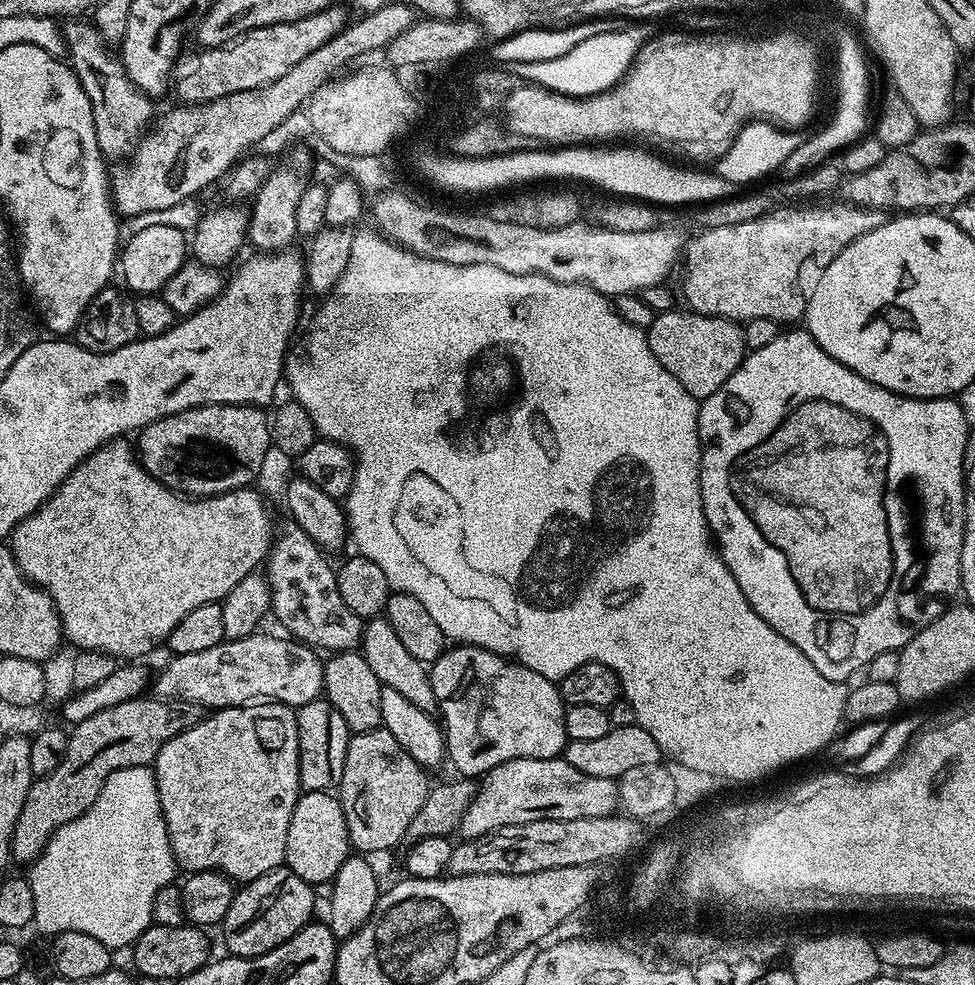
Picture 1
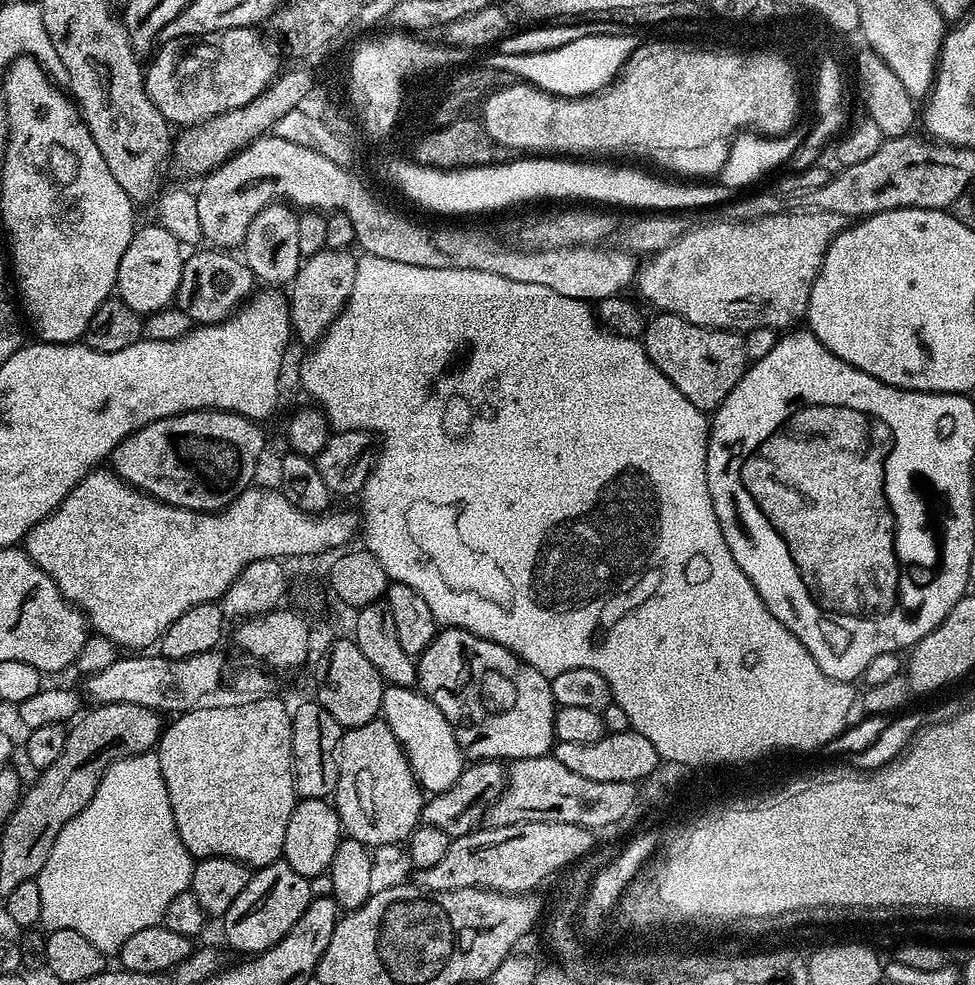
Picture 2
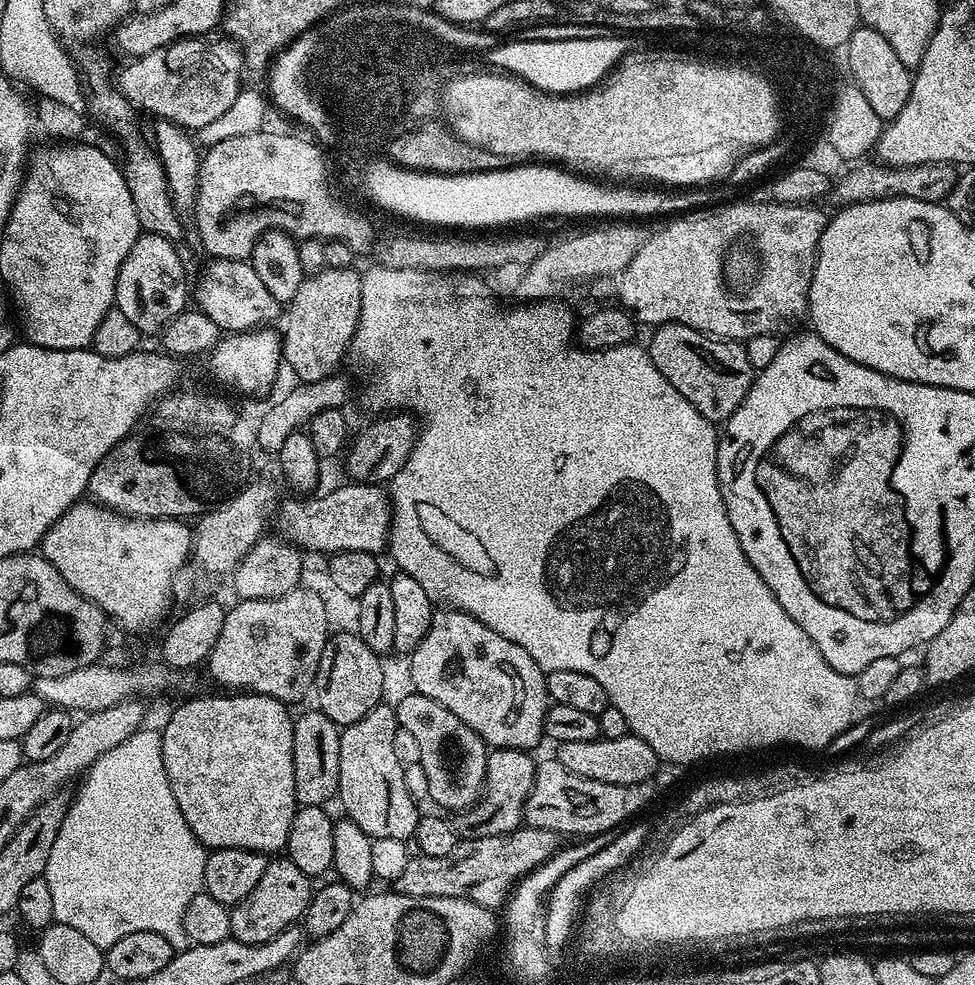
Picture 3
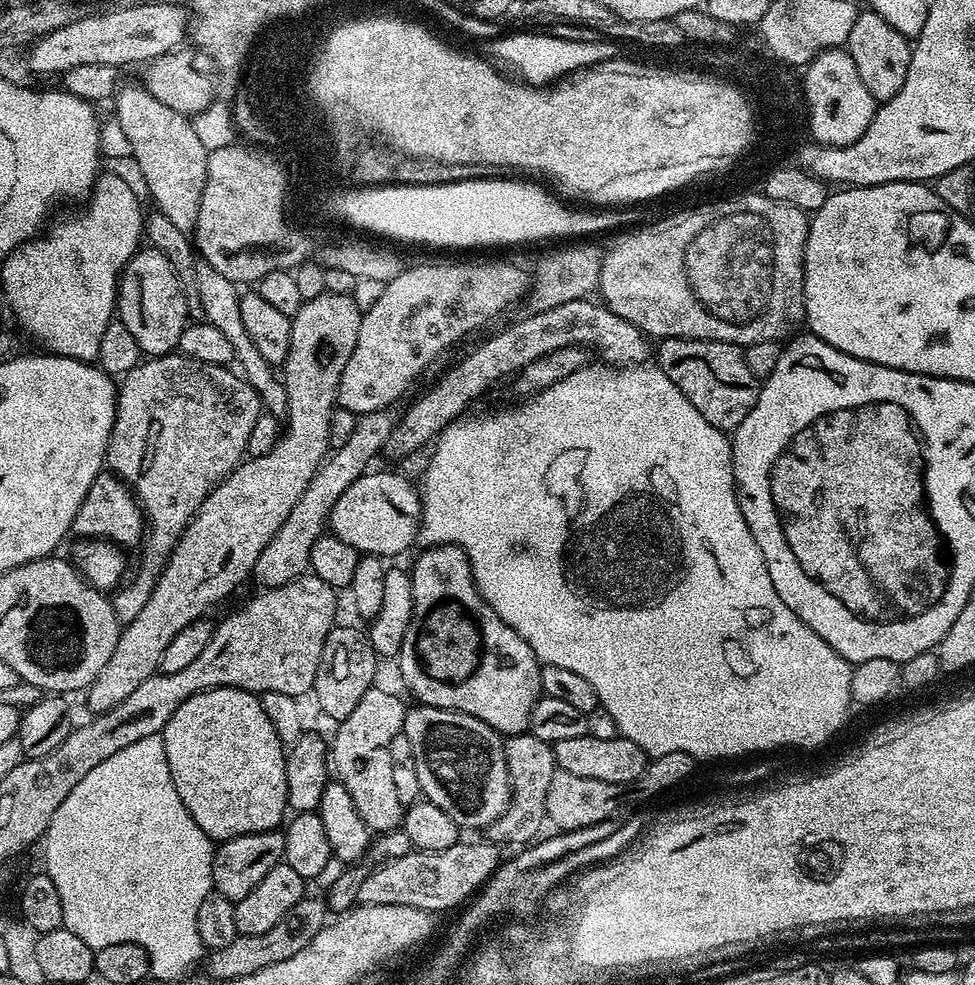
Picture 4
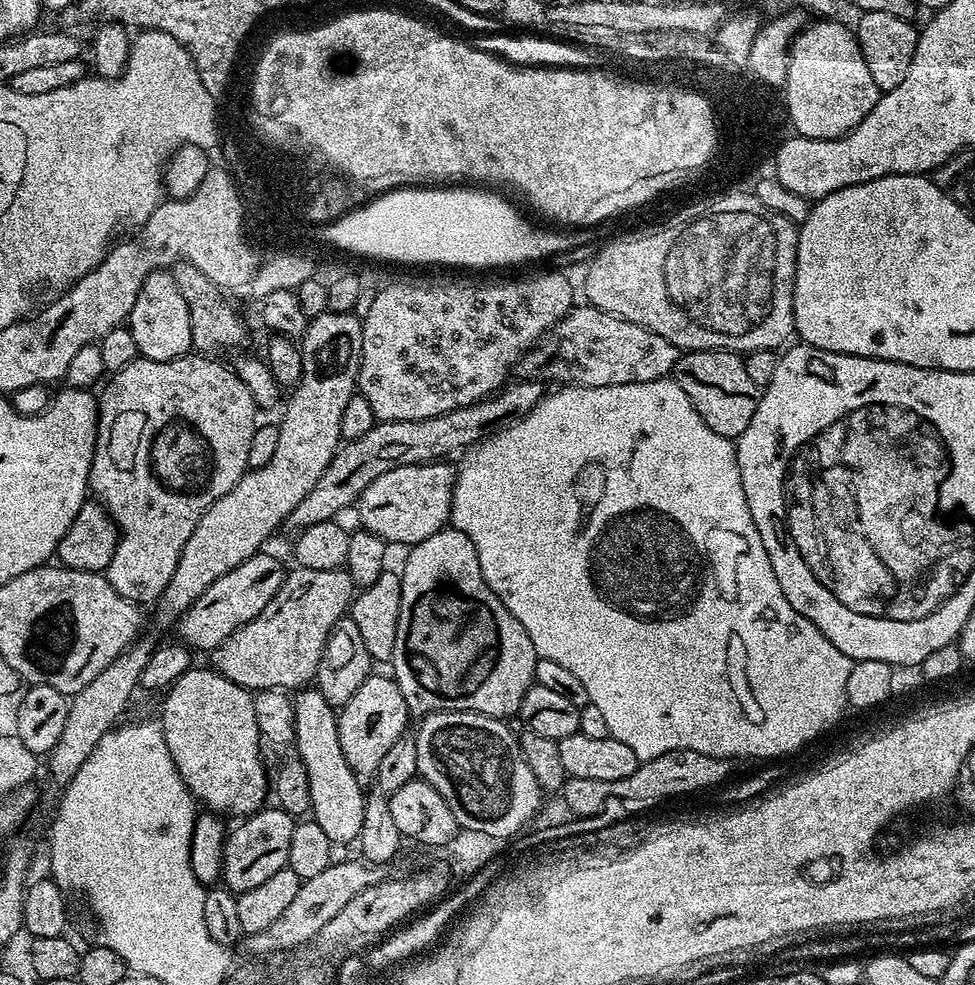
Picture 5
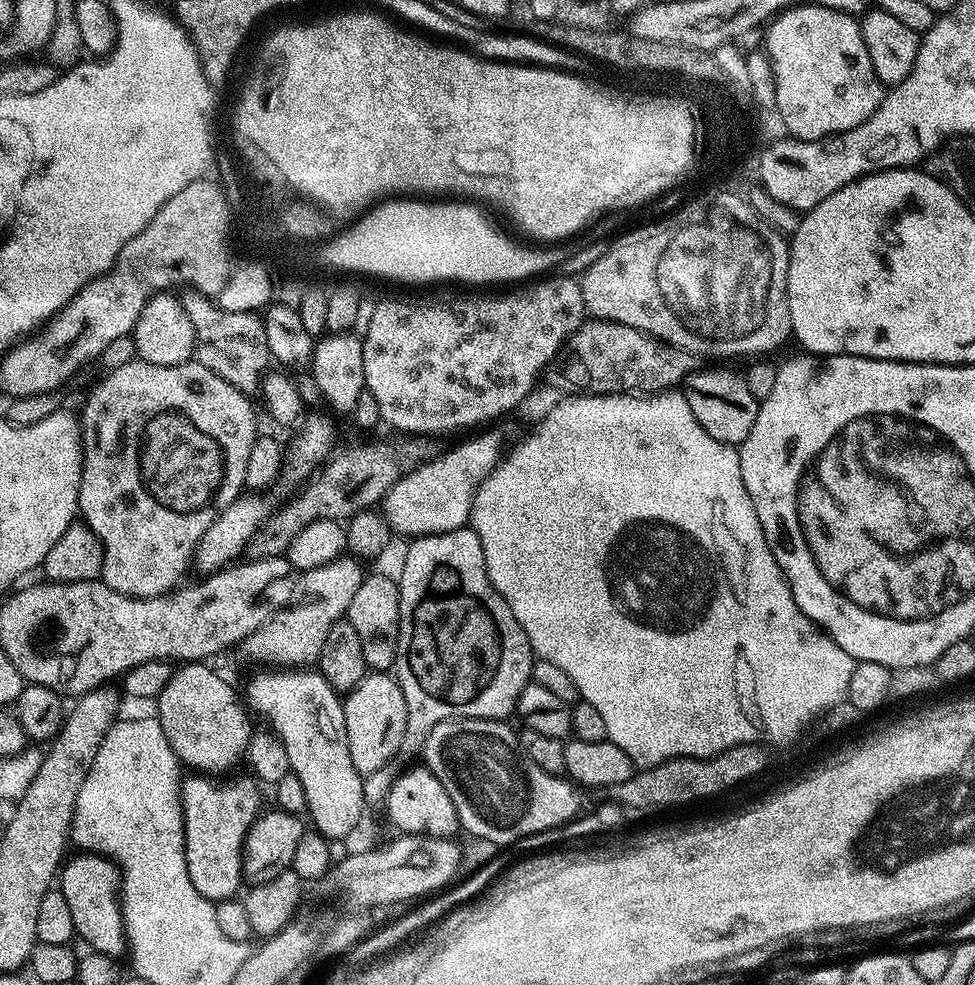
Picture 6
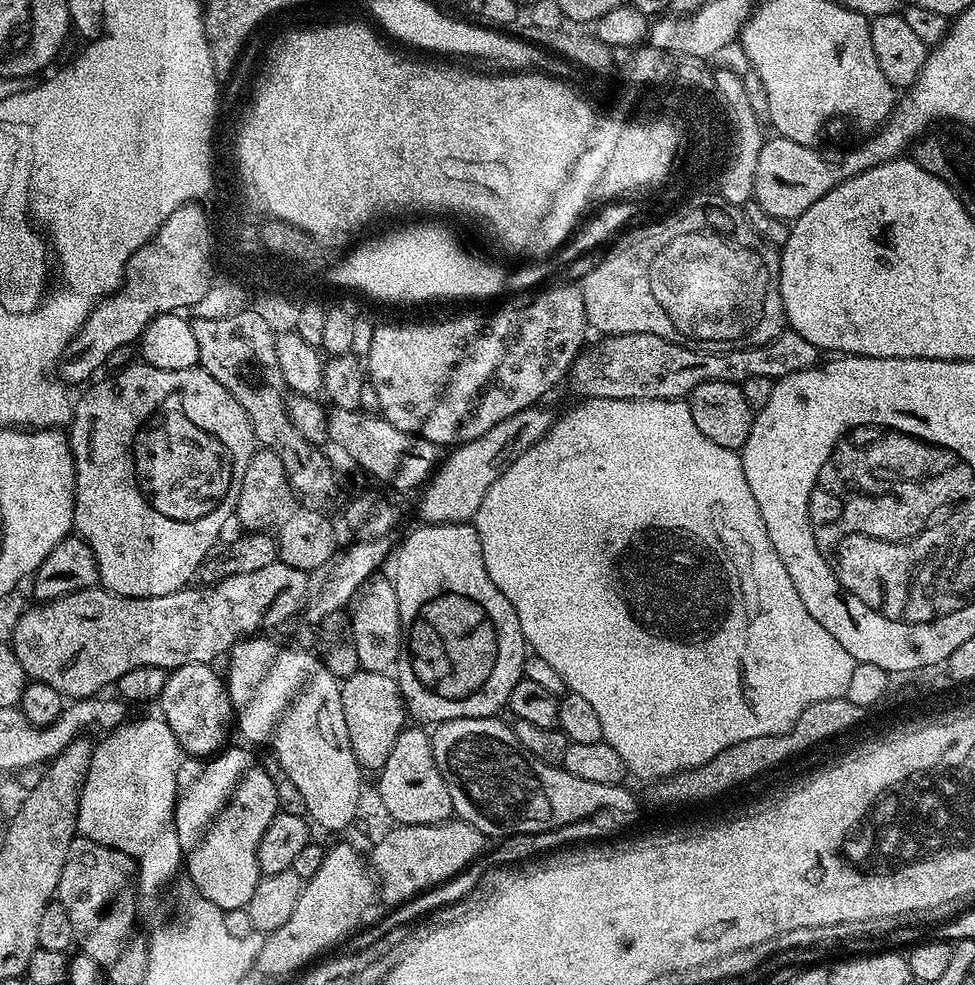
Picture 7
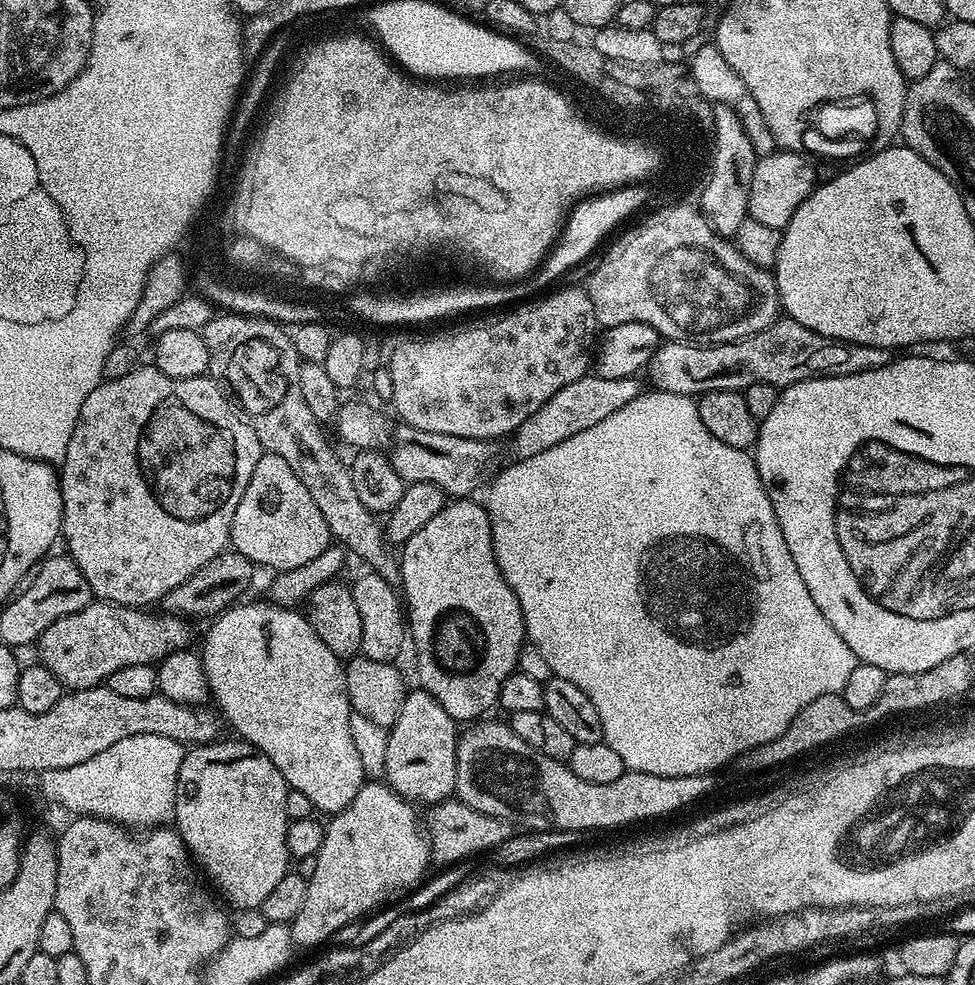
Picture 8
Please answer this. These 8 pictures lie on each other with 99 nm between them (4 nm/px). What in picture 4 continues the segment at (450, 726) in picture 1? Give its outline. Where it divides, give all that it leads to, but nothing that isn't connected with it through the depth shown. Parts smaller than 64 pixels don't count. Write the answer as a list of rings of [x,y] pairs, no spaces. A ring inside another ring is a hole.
[[[433,544],[410,568],[414,586],[414,610],[412,624],[402,642],[398,657],[400,676],[404,684],[421,704],[435,708],[449,708],[465,712],[490,726],[495,732],[507,738],[519,732],[529,731],[530,714],[534,710],[540,691],[540,669],[534,650],[527,642],[493,610],[482,598],[472,577],[472,567],[467,554],[456,544]]]

